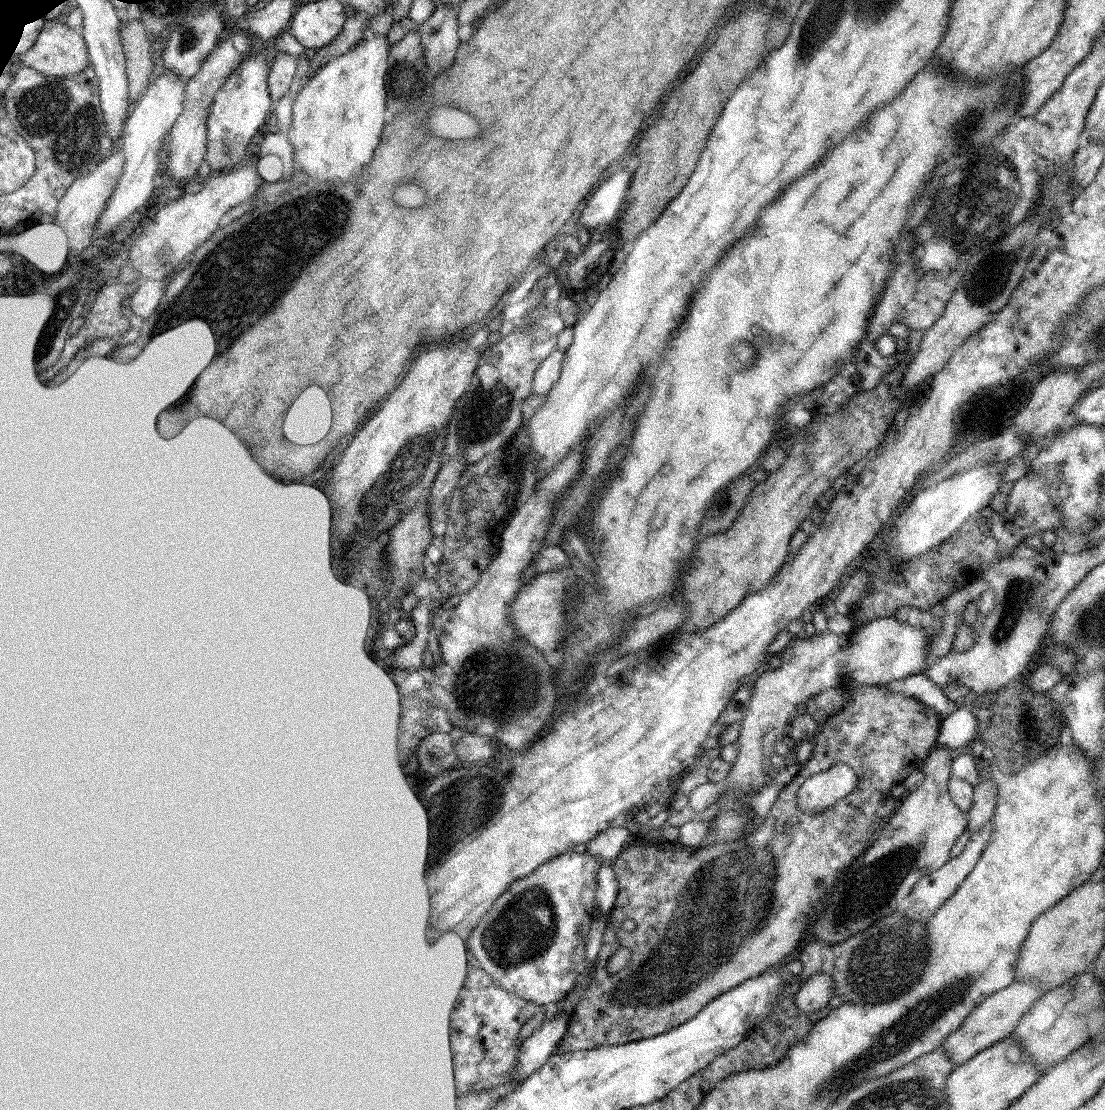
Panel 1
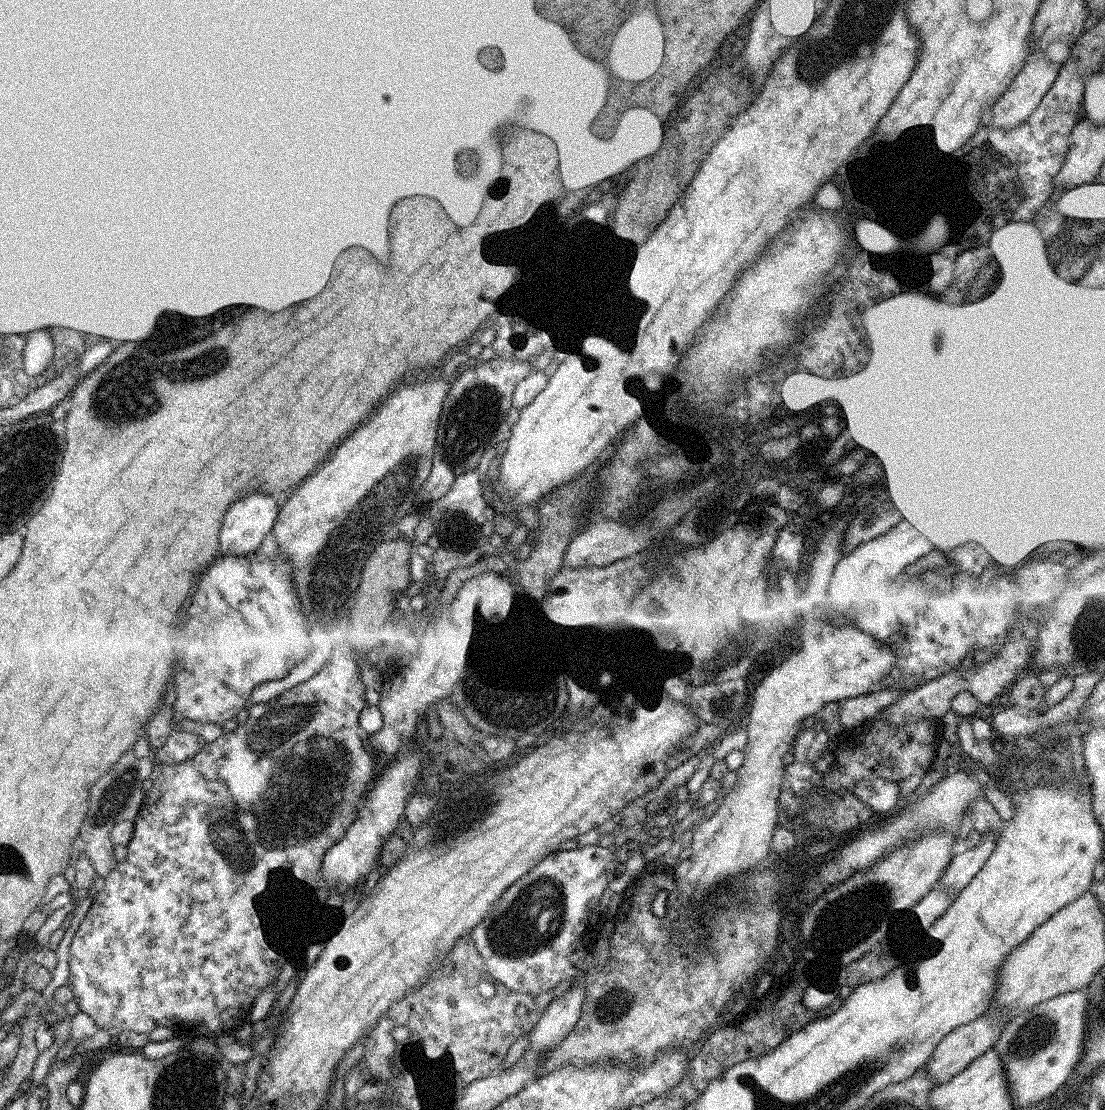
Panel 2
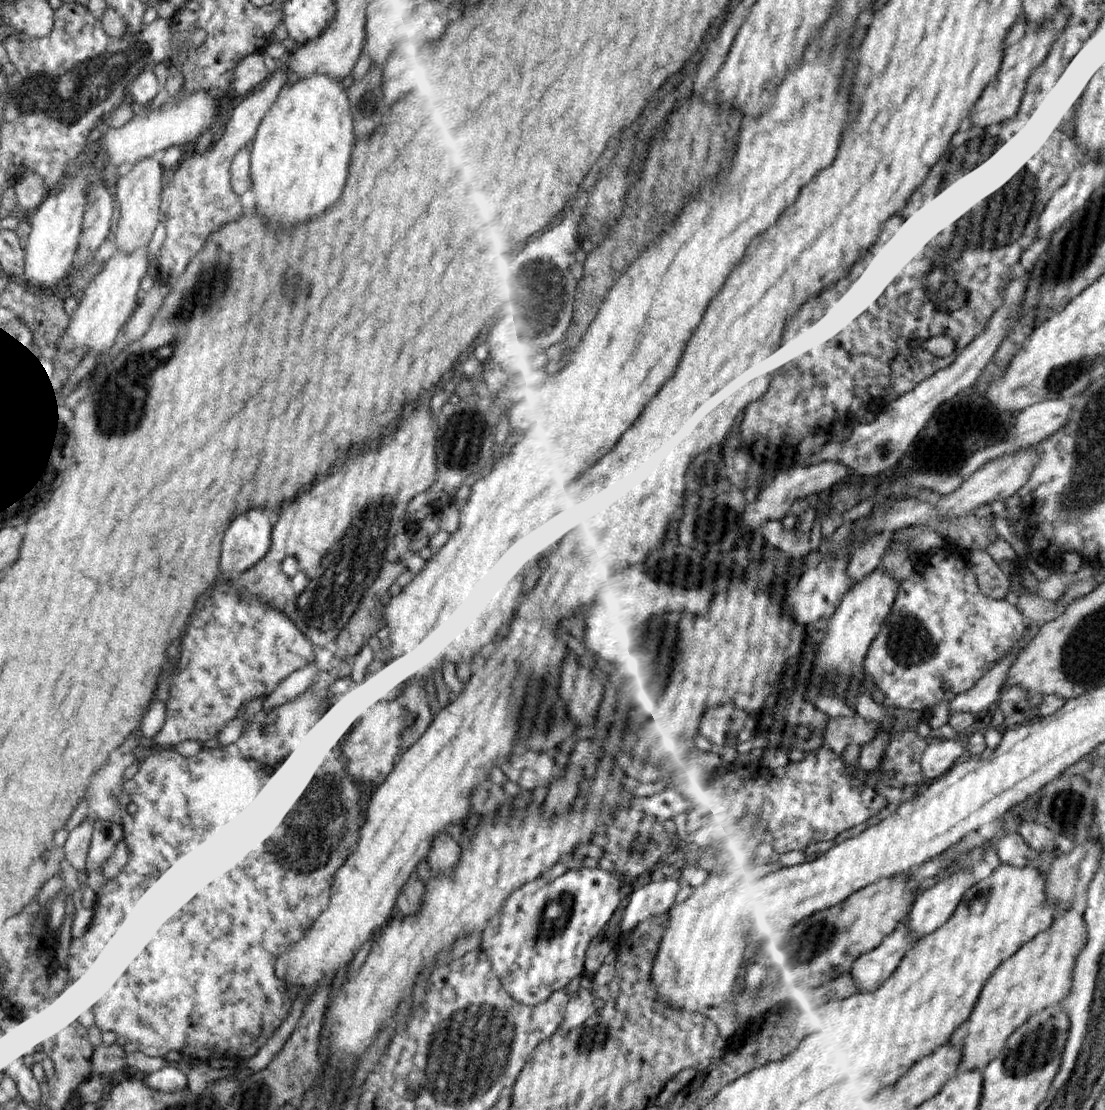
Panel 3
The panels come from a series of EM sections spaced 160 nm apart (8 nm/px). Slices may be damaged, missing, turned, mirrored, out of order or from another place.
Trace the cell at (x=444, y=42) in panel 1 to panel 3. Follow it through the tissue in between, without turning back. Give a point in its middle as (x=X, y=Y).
(x=404, y=70)

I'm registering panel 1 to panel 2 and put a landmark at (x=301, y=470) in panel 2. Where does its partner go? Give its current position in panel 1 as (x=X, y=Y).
(x=309, y=470)

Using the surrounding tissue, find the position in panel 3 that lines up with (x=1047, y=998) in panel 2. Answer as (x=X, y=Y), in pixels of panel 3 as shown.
(x=1046, y=1001)

